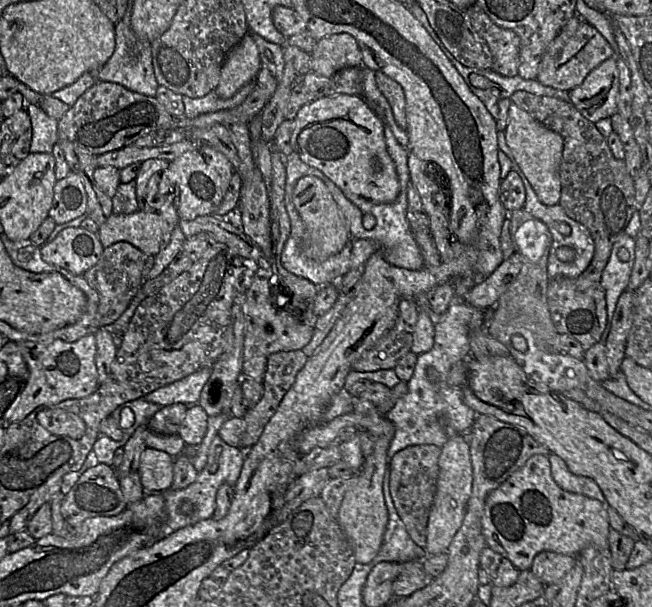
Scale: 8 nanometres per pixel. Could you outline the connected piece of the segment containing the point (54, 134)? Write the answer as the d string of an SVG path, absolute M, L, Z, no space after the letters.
M26 103L24 106L31 119L31 153L51 153L59 139L58 120L48 116L38 105Z

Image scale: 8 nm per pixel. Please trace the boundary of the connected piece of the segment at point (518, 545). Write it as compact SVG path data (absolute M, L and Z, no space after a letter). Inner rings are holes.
M541 454L529 458L521 469L487 496L482 517L482 533L487 546L510 560L520 571L530 570L535 556L543 551L578 557L587 547L609 550L609 530L608 513L603 504L560 488L551 475L548 456Z

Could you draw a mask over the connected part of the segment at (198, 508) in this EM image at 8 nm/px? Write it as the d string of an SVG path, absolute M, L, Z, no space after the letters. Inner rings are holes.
M216 435L209 447L206 465L198 474L196 480L184 489L169 489L162 492L168 514L162 537L185 526L192 525L200 520L213 518L216 511L216 494L218 488L222 484L227 483L233 489L241 473L244 459L244 450L228 445L218 435ZM185 501L189 501L194 504L194 511L190 515L185 515L180 511L180 506Z

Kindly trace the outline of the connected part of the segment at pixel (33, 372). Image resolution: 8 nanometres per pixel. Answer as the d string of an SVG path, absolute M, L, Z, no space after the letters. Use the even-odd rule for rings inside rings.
M95 334L74 342L56 339L49 343L16 342L28 367L28 380L9 411L9 423L20 422L40 406L53 406L68 399L85 398L99 387L95 363Z

